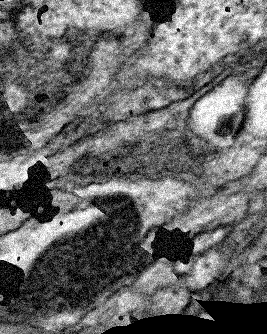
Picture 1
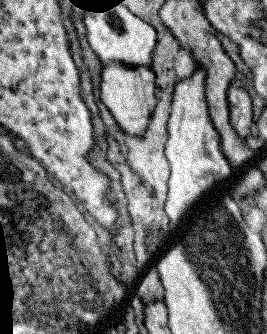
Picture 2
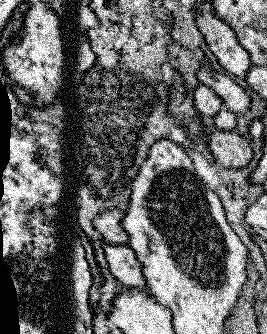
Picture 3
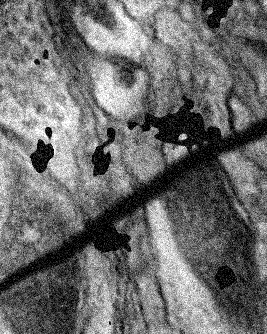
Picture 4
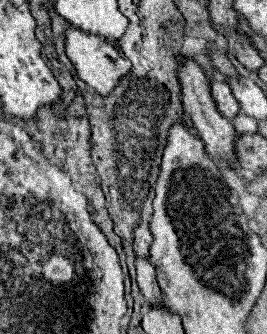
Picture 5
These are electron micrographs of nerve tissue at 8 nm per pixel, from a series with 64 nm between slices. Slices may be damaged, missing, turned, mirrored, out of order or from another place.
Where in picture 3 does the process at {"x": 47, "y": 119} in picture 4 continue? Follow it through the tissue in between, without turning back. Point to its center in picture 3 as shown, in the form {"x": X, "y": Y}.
{"x": 35, "y": 58}

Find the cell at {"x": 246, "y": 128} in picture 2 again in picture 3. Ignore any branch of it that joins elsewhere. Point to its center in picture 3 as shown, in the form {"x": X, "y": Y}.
{"x": 206, "y": 101}

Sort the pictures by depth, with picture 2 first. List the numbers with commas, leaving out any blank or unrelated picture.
2, 4, 1, 5, 3

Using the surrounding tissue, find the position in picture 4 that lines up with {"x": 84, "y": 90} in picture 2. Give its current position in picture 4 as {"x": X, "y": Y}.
{"x": 80, "y": 90}

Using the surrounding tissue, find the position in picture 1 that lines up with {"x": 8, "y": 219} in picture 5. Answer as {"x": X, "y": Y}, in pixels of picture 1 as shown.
{"x": 56, "y": 41}

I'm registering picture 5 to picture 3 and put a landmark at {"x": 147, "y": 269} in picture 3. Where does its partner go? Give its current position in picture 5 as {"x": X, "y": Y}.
{"x": 160, "y": 270}

